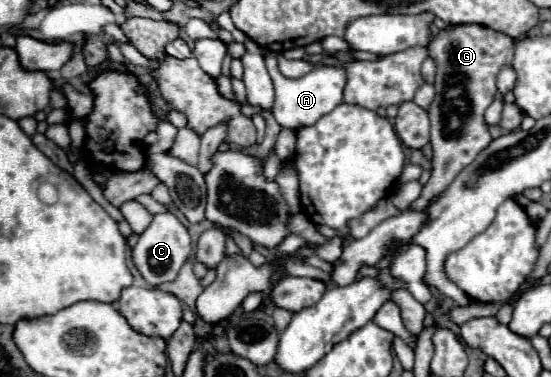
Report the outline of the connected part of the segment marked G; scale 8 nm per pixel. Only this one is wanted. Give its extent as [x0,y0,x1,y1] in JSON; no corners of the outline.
[408,24,516,210]

